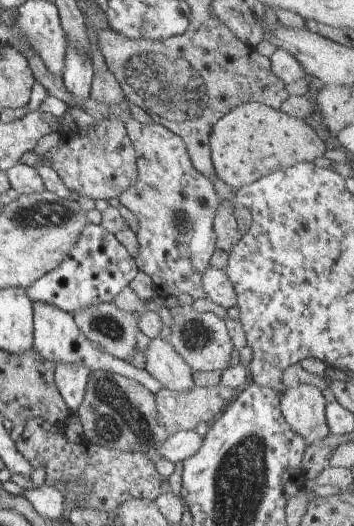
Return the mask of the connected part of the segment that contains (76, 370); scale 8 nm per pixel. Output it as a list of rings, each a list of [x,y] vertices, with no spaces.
[[[57,363],[54,381],[57,390],[70,410],[68,421],[75,420],[75,414],[82,403],[89,375],[93,372],[88,366],[75,363]]]

